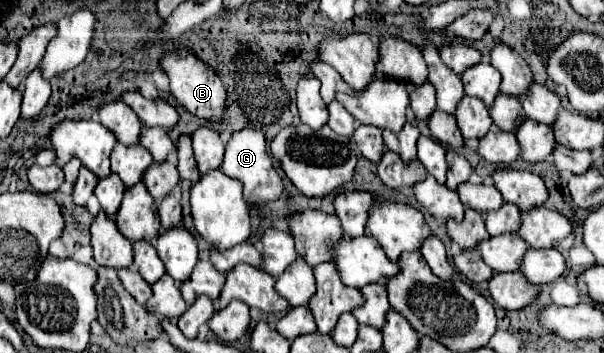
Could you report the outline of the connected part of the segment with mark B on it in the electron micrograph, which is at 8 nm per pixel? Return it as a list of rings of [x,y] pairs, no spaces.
[[[165,52],[161,58],[161,68],[171,80],[171,94],[177,98],[177,102],[191,112],[197,118],[203,118],[207,122],[221,122],[223,114],[227,110],[227,92],[223,82],[217,78],[213,68],[209,68],[205,62],[201,62],[197,56],[187,54],[181,58],[177,52]]]

